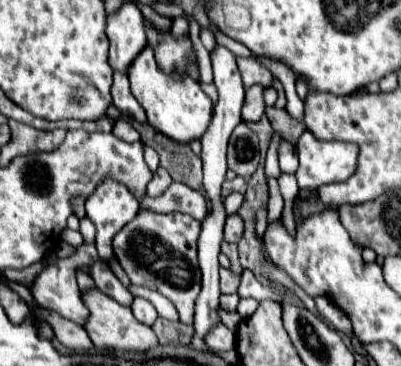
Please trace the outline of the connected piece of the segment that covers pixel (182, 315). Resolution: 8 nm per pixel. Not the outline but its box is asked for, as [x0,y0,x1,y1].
[115,211,201,325]

